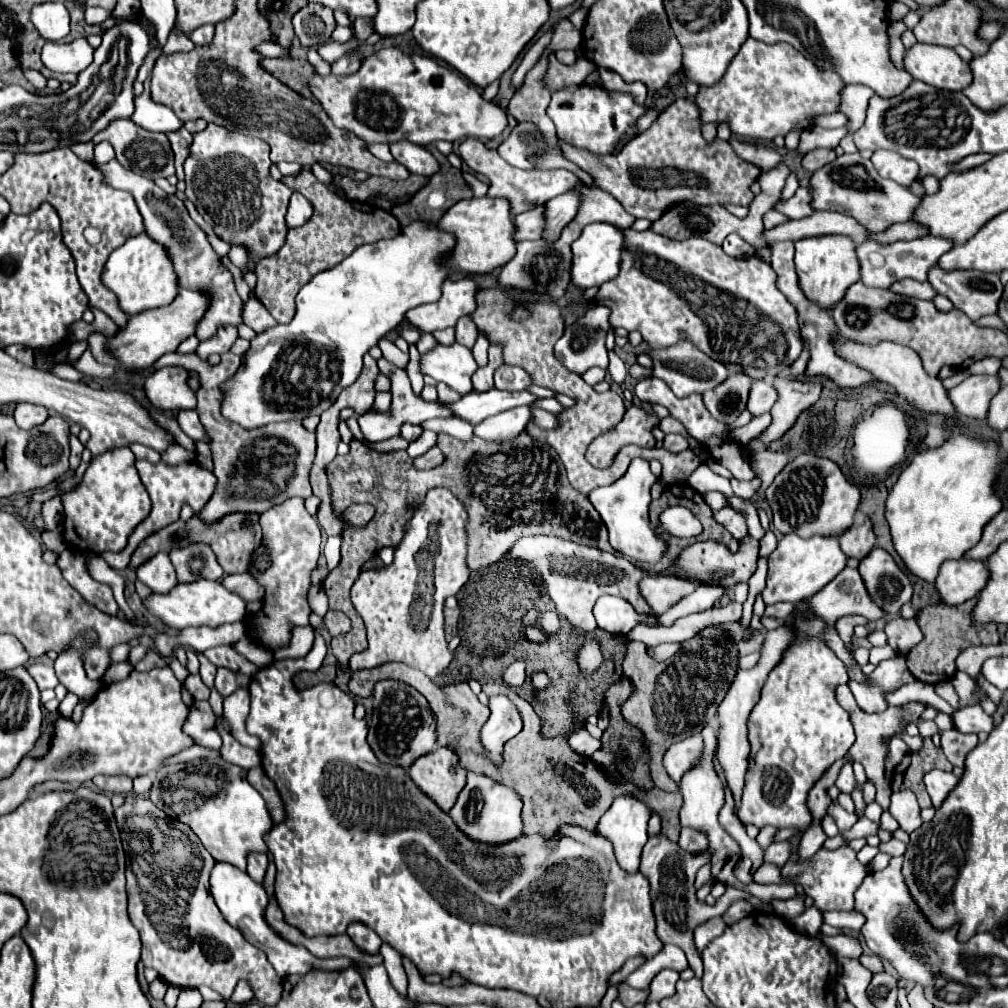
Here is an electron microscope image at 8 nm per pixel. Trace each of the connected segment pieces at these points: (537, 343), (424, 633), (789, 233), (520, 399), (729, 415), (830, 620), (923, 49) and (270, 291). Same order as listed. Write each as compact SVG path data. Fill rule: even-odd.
M501 287L481 289L481 291L477 291L475 299L477 299L477 309L469 317L477 325L477 331L483 333L489 339L489 343L499 343L503 347L503 363L513 363L513 365L523 367L529 373L533 385L547 387L551 391L569 395L571 399L577 401L573 407L563 409L561 413L555 415L557 423L559 423L555 429L541 429L533 419L529 419L525 431L531 435L531 439L547 443L547 445L551 445L557 451L557 455L561 457L561 461L563 461L563 465L567 469L569 483L579 493L587 495L595 487L611 485L613 481L617 481L627 471L631 459L635 459L635 457L641 457L641 459L647 459L647 461L657 459L663 465L663 481L667 485L673 485L673 483L679 483L679 481L687 481L689 475L703 463L701 457L695 455L691 449L685 449L681 453L669 453L663 447L661 449L657 449L657 447L643 449L643 447L627 445L627 447L623 447L623 451L619 451L619 455L615 457L615 463L609 469L595 469L595 467L591 467L585 461L587 443L591 443L591 439L595 435L603 433L605 429L615 427L623 419L623 415L625 415L625 405L623 405L623 399L615 391L597 393L593 387L589 387L583 381L581 375L569 371L567 367L563 367L555 359L553 345L565 331L565 319L563 319L563 313L561 313L563 311L561 305L557 301L521 301L513 291L501 289ZM515 309L529 311L529 317L521 319L521 321L511 319L511 313Z
M441 487L431 489L425 497L425 501L415 511L413 519L407 521L407 533L401 545L395 549L395 561L389 567L383 567L379 571L363 571L355 585L351 587L351 601L357 609L357 613L363 617L367 627L367 639L369 647L361 653L355 653L349 661L351 671L361 669L375 669L383 663L405 663L411 669L417 669L425 673L429 679L439 675L447 669L453 655L447 649L445 633L443 633L443 601L447 595L455 595L469 579L469 571L465 565L465 523L467 513L465 507L459 503L459 499Z
M815 211L813 215L799 221L785 221L779 227L765 229L763 239L767 245L777 241L799 241L807 237L823 235L845 235L845 237L863 237L867 231L861 223L855 223L853 217L839 211Z
M491 389L487 393L467 393L463 395L459 401L455 403L447 403L447 407L461 419L467 421L471 425L481 423L485 417L497 415L501 411L519 407L519 405L529 405L533 403L535 397L529 395L527 391L519 391L519 393L511 393L511 391L499 391L499 389Z
M731 375L727 383L715 387L715 391L703 393L703 403L707 411L721 423L733 423L747 405L751 379L747 375Z
M845 567L845 569L843 569L831 583L827 583L819 593L815 593L813 597L809 597L809 599L807 599L807 609L809 609L813 615L817 615L817 617L825 623L825 629L827 629L827 631L823 631L821 641L823 641L825 645L829 645L829 647L837 653L837 657L839 657L841 661L845 661L847 667L853 667L853 663L849 661L849 653L847 653L845 645L841 643L841 637L839 637L839 633L837 633L837 629L835 629L837 619L839 619L839 617L845 617L845 615L863 615L865 619L881 619L881 617L885 617L883 611L879 611L879 607L875 607L875 603L871 603L871 597L867 597L867 589L863 587L863 579L861 579L859 571L857 571L857 569L849 569L849 567Z
M915 43L905 55L905 69L915 79L947 91L961 91L973 79L969 63L953 49L935 45Z
M307 167L297 177L283 177L283 181L293 191L303 193L313 203L315 213L303 227L295 227L289 231L287 243L279 249L279 253L259 261L259 267L255 269L257 273L255 297L267 307L267 311L275 317L275 321L289 323L295 315L295 295L315 273L335 267L365 243L395 237L401 231L401 227L399 221L389 211L383 211L379 207L371 209L369 203L355 203L339 197L327 185L319 183Z

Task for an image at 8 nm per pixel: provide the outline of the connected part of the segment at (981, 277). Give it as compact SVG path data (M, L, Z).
M935 265L929 271L929 283L937 293L949 297L971 321L995 315L1003 295L999 275L987 275L981 271L939 271Z

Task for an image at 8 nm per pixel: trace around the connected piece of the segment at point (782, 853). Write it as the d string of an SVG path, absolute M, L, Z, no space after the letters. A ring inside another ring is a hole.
M787 841L771 843L767 849L763 849L763 863L773 863L781 867L785 859L787 859Z

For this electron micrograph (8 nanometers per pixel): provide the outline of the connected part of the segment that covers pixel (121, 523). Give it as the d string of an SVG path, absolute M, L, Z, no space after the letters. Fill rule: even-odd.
M121 447L119 451L105 451L91 459L81 483L61 495L63 503L63 539L67 549L75 553L105 553L123 551L129 535L149 515L151 499L135 471L135 457L131 449Z

